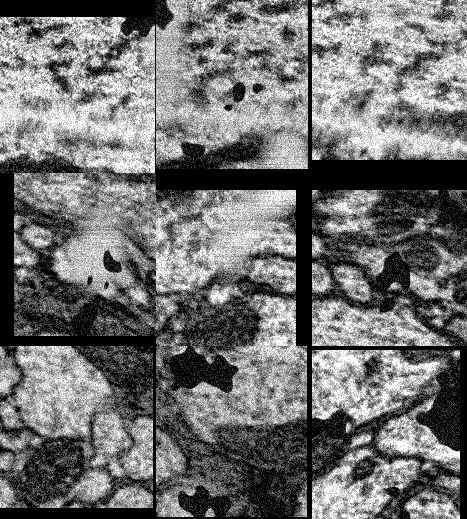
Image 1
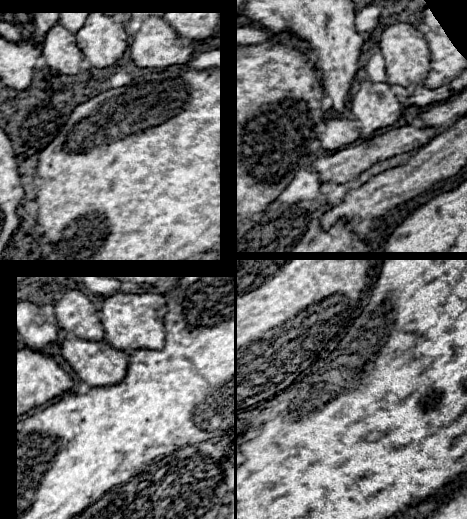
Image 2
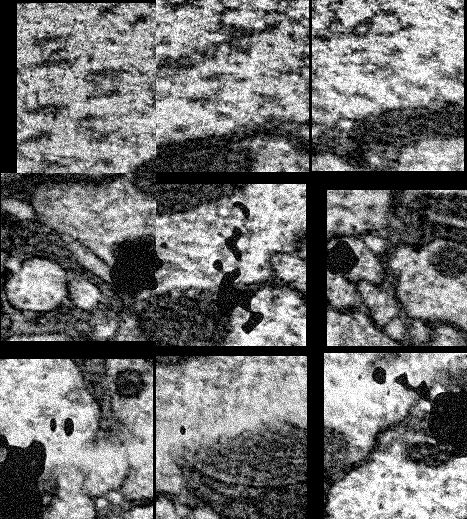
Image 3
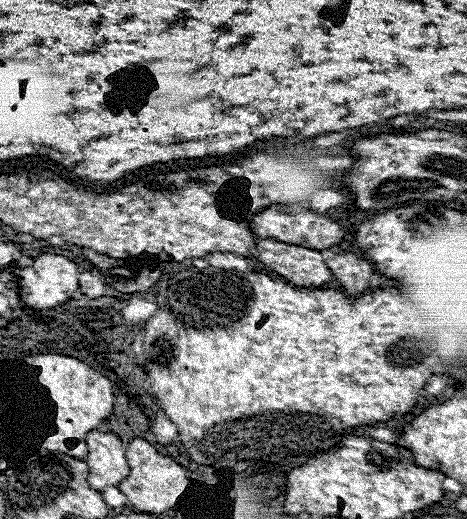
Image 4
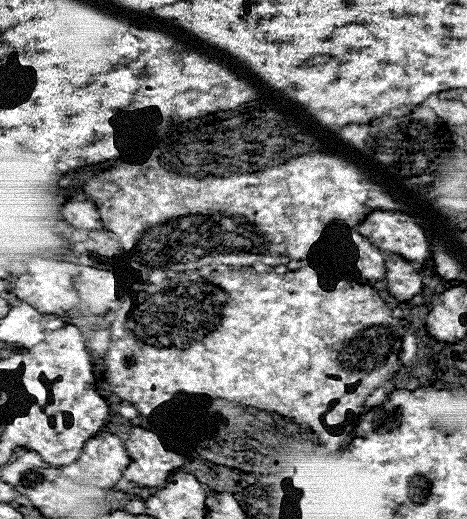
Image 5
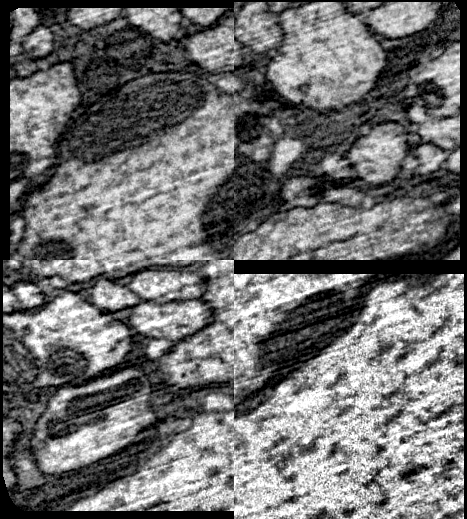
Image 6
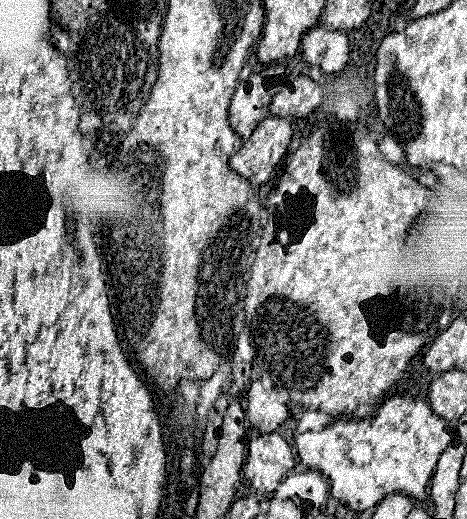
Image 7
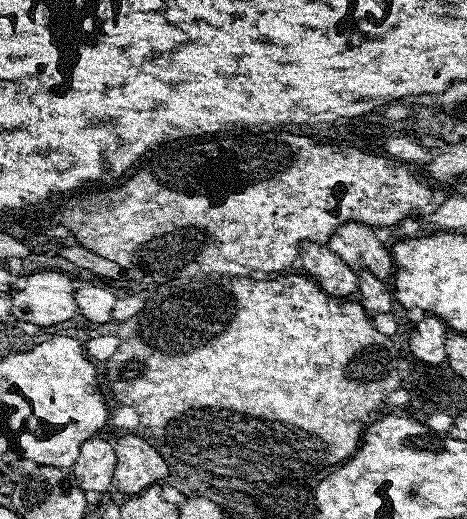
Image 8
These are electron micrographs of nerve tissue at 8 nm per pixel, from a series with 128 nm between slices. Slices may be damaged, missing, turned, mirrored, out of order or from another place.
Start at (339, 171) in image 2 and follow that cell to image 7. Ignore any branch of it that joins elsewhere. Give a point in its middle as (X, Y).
(221, 482)

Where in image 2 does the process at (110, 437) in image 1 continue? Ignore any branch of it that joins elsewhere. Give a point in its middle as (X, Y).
(192, 19)

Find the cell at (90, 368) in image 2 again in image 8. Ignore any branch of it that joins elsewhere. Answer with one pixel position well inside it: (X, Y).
(356, 244)

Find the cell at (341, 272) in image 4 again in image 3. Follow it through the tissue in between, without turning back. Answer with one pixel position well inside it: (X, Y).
(383, 308)

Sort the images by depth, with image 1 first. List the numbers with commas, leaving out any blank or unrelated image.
1, 4, 6, 3, 8, 5, 7, 2

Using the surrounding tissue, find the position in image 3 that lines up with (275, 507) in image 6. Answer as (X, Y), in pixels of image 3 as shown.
(289, 31)

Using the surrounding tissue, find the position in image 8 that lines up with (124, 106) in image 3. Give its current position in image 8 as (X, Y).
(119, 99)

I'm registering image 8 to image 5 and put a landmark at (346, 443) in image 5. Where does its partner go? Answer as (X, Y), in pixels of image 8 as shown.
(345, 454)

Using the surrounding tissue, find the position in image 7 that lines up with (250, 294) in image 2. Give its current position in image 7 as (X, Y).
(199, 248)

